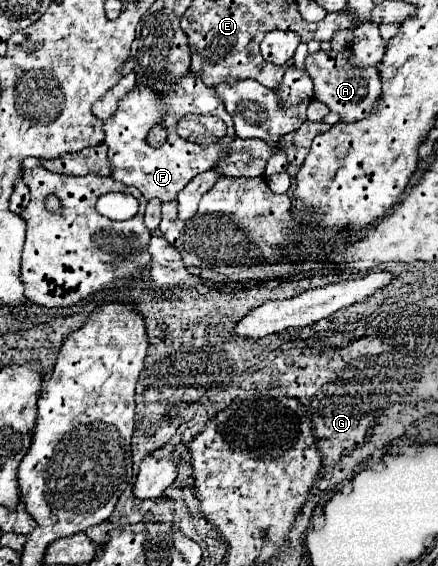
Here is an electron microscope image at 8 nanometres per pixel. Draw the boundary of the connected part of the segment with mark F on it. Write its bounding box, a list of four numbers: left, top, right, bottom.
[104,72,236,202]

